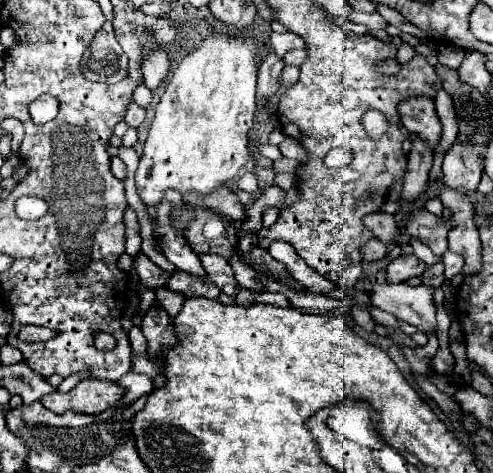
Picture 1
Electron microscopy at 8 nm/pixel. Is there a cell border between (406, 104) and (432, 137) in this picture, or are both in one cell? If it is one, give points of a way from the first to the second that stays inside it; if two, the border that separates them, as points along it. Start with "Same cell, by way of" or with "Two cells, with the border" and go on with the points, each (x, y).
Same cell, by way of (423, 115)

